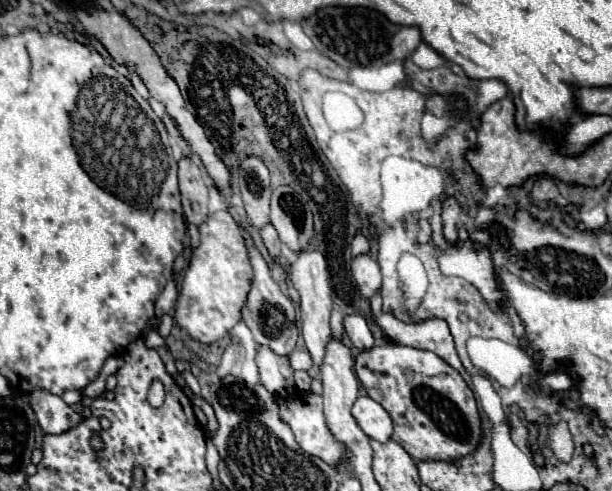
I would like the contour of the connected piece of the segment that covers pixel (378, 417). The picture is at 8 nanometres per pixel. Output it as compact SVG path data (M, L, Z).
M359 397L353 405L353 417L357 419L359 427L375 441L389 441L393 435L393 423L389 413L371 397Z

